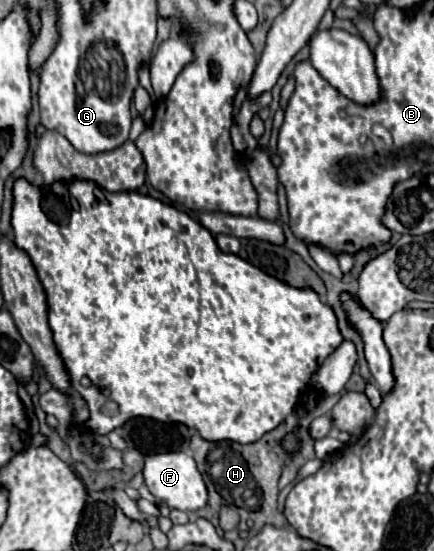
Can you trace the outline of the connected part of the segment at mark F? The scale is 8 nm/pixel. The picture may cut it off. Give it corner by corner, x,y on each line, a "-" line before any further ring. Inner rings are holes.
167,452
167,454
147,456
143,476
145,476
145,484
147,484
149,492
157,500
165,502
169,508
189,512
189,510
199,510
207,504
209,494
207,494
207,486
203,482
203,476
197,470
195,460
185,452

